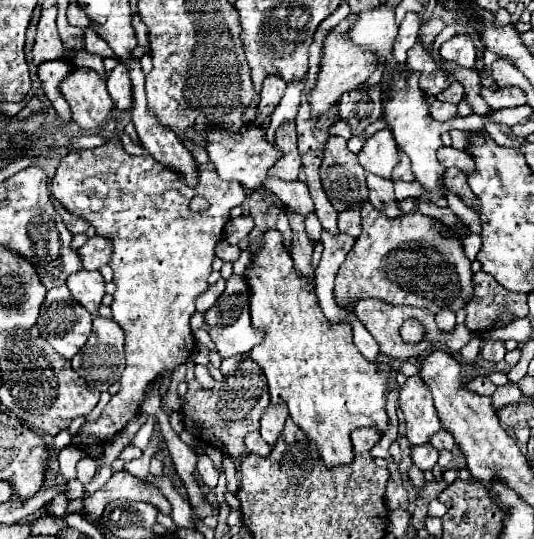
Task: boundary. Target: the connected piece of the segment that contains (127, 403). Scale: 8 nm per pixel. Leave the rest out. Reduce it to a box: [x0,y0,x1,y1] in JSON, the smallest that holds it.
[51,139,247,441]

